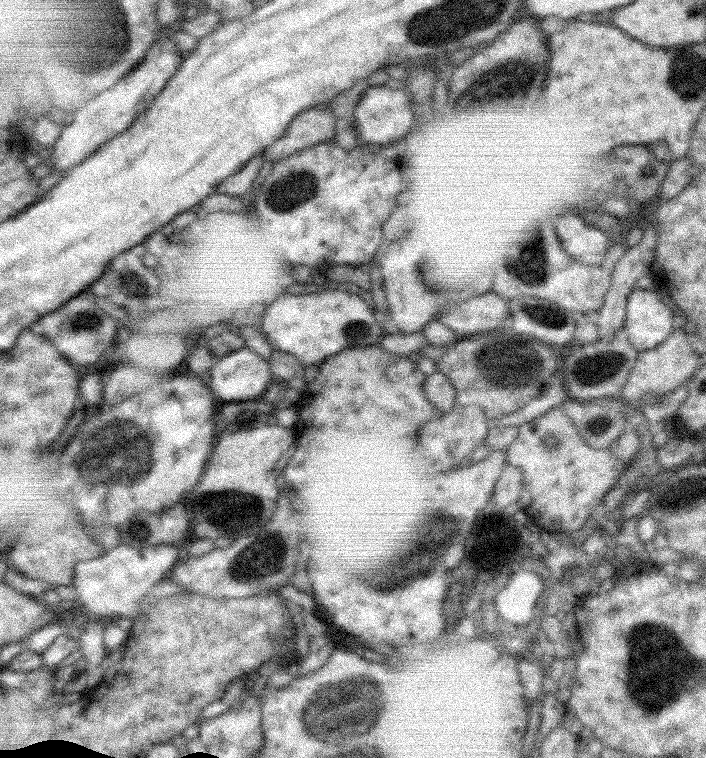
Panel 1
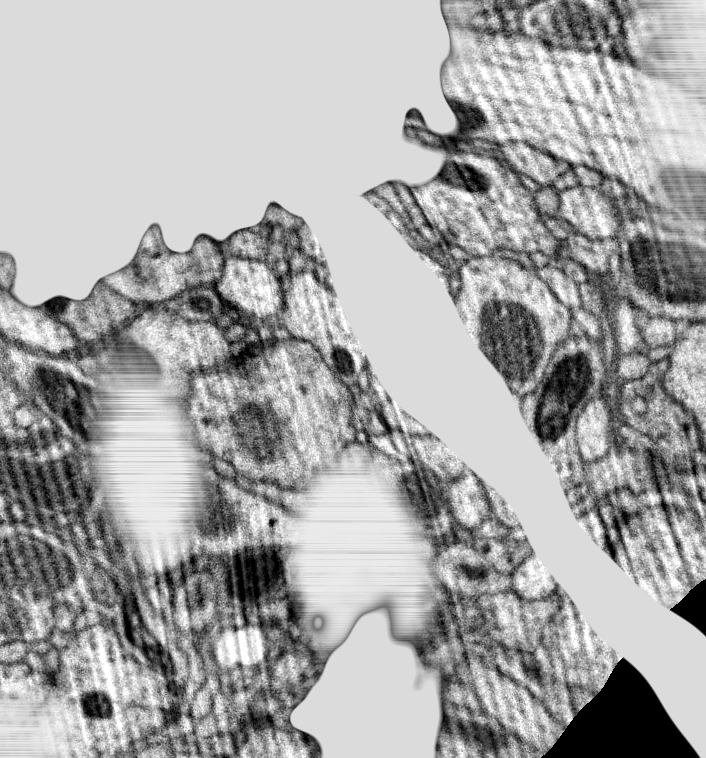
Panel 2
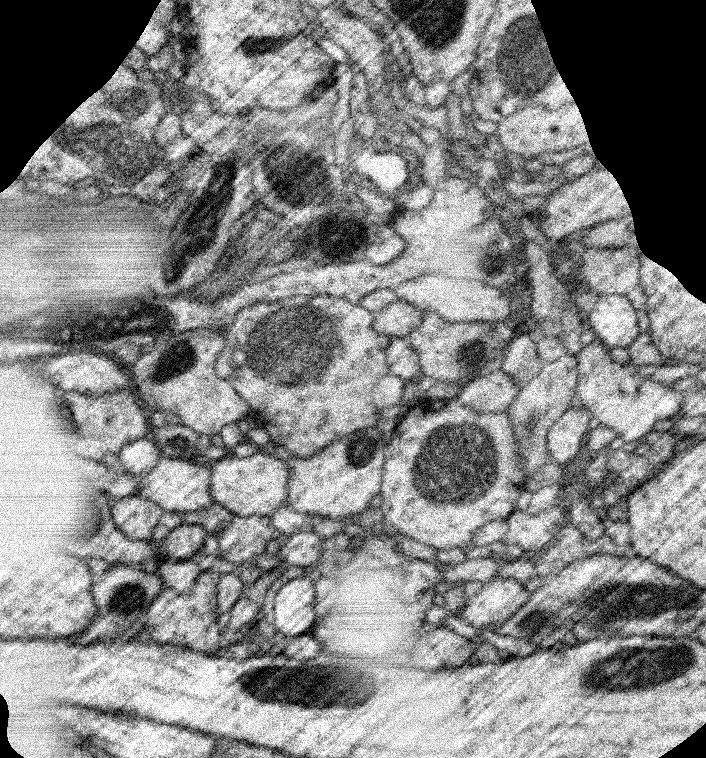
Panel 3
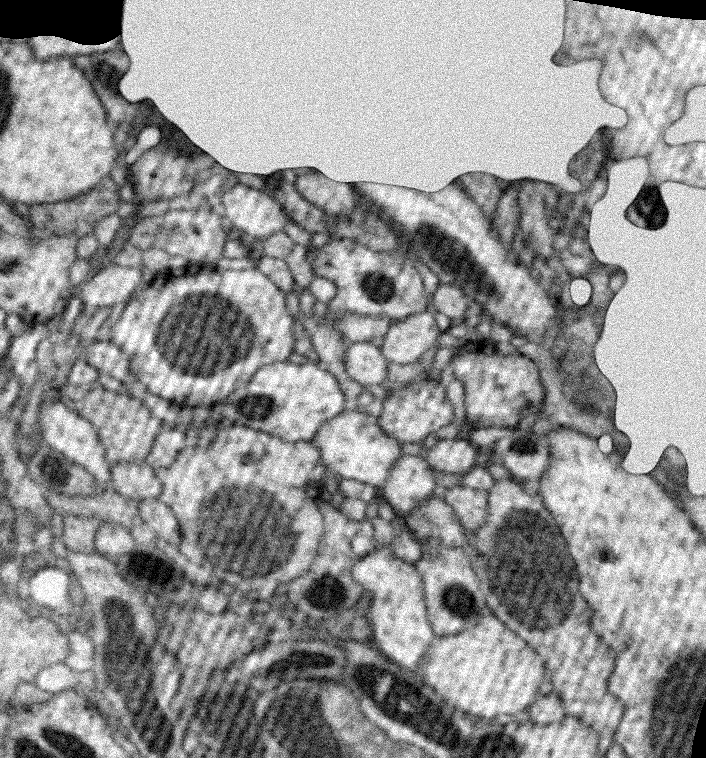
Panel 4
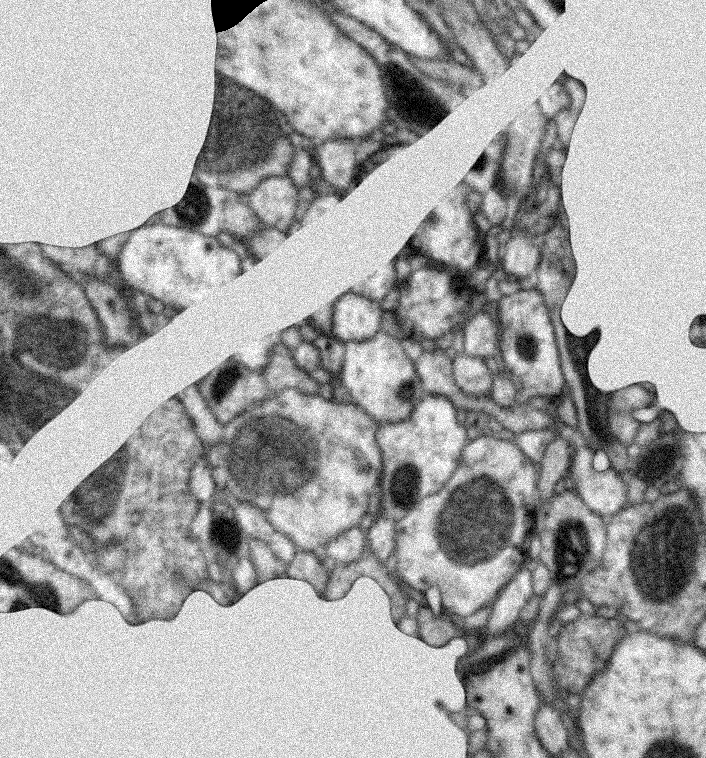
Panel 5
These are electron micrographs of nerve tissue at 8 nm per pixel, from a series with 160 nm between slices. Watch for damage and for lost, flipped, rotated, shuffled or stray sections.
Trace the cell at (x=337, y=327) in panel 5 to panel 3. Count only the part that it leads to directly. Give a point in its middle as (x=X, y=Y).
(x=177, y=484)

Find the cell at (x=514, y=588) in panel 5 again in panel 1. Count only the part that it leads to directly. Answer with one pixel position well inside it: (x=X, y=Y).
(x=579, y=237)

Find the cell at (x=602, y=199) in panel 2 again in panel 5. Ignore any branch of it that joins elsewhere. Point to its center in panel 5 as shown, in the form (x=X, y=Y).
(x=604, y=492)

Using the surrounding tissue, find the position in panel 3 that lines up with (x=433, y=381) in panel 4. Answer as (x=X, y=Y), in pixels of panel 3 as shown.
(x=253, y=580)

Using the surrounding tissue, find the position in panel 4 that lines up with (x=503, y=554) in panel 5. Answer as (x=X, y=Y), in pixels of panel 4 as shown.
(x=170, y=297)

